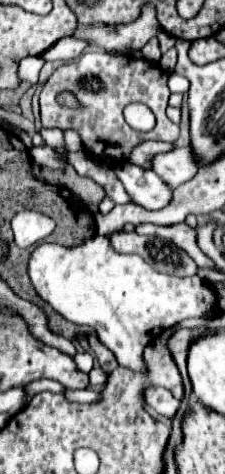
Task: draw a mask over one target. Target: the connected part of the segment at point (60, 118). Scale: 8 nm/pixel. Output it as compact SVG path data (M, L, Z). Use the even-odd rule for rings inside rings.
M87 52L79 60L57 68L43 84L41 122L43 128L75 130L81 136L85 150L89 150L91 154L103 154L103 148L109 146L109 156L123 160L141 142L175 142L179 138L179 126L175 126L165 114L169 94L171 92L167 88L167 76L163 76L163 72L157 66L145 64L143 58L129 58L127 54ZM61 92L73 92L79 102L79 108L71 110L61 106L57 102L57 96ZM131 102L141 102L151 108L151 112L157 118L157 126L151 132L137 132L129 124L125 124L123 108Z

